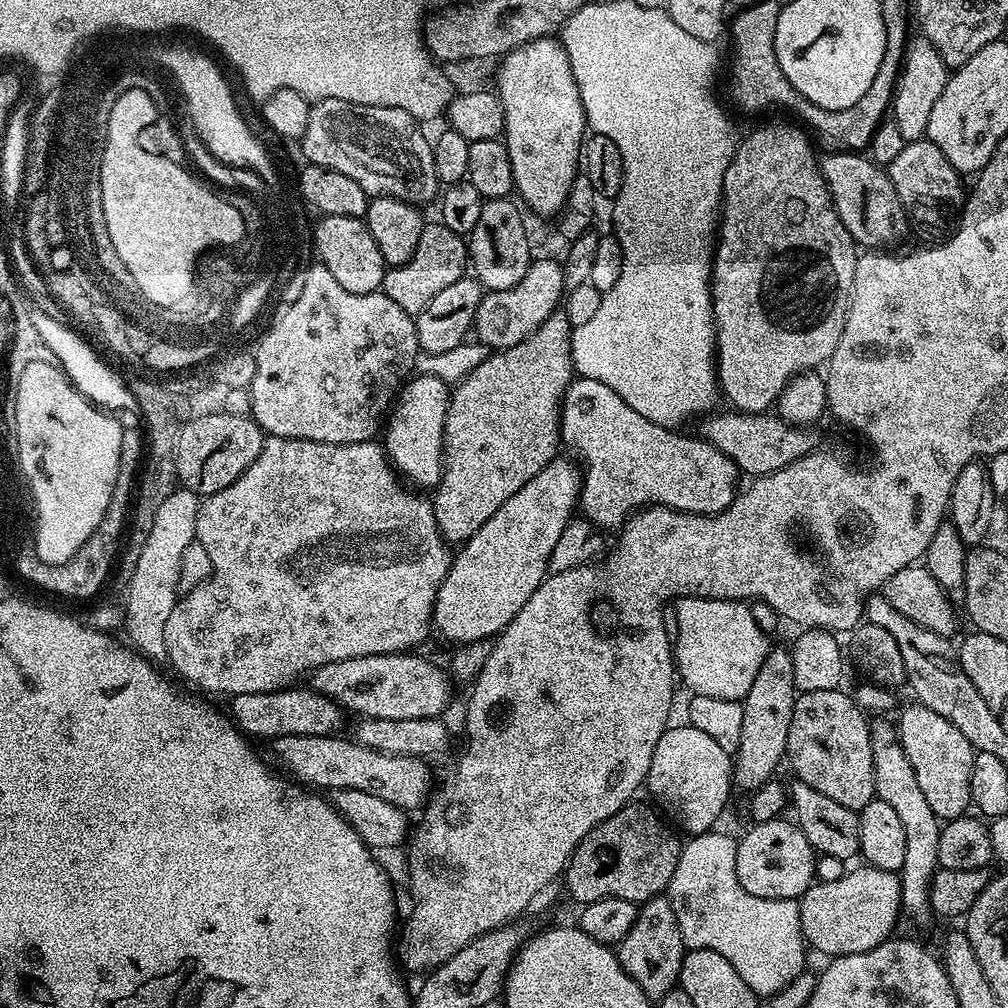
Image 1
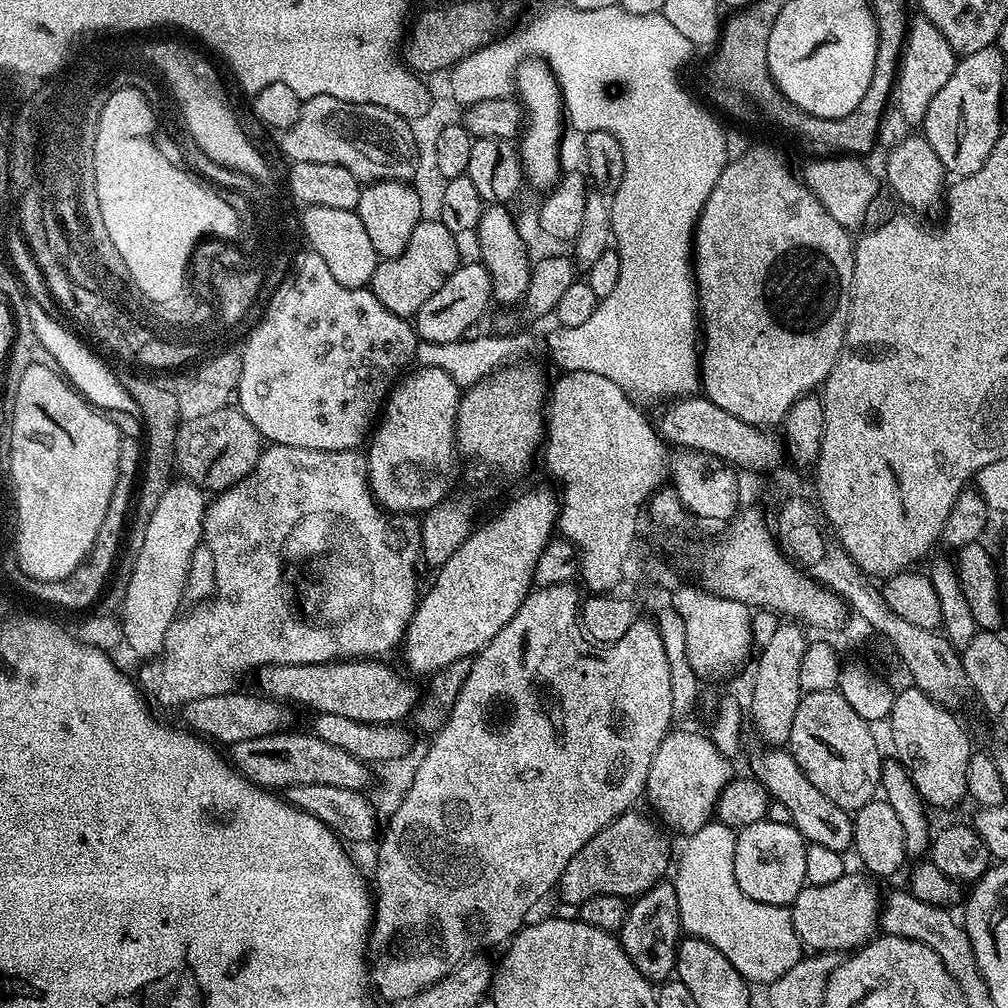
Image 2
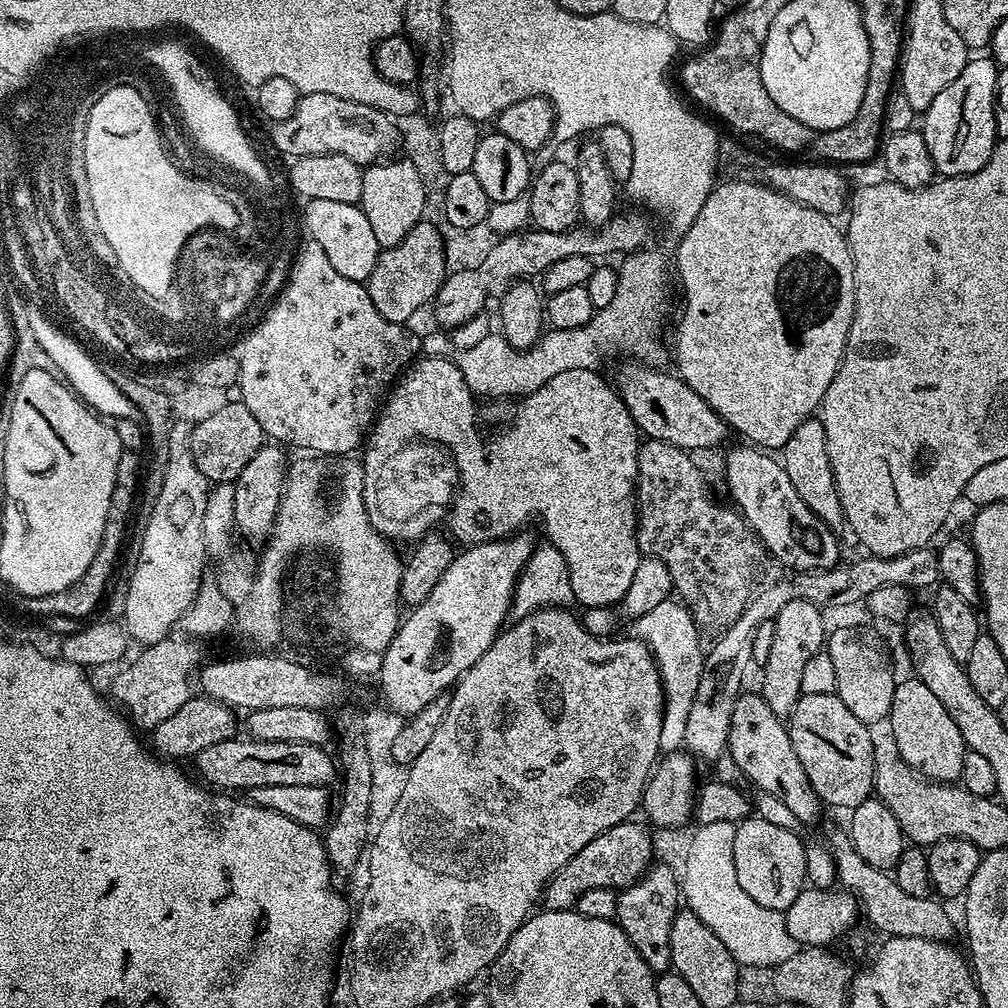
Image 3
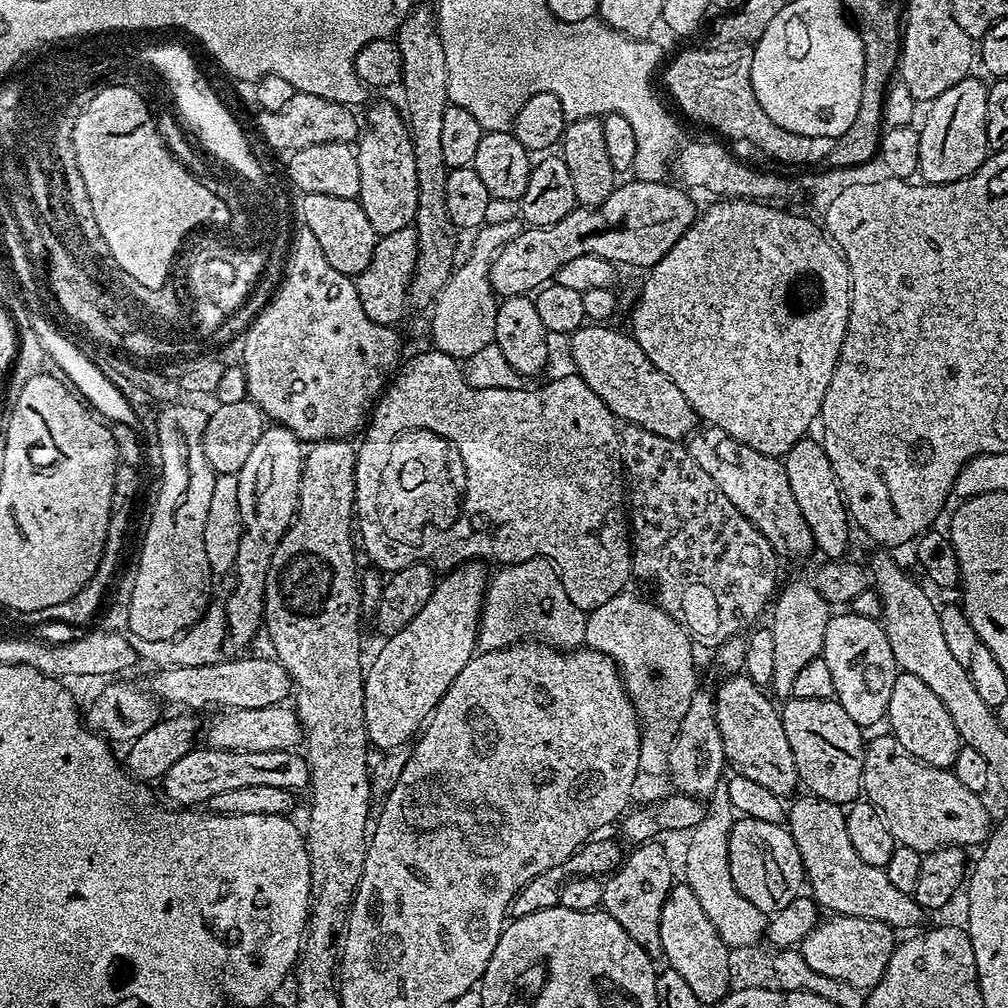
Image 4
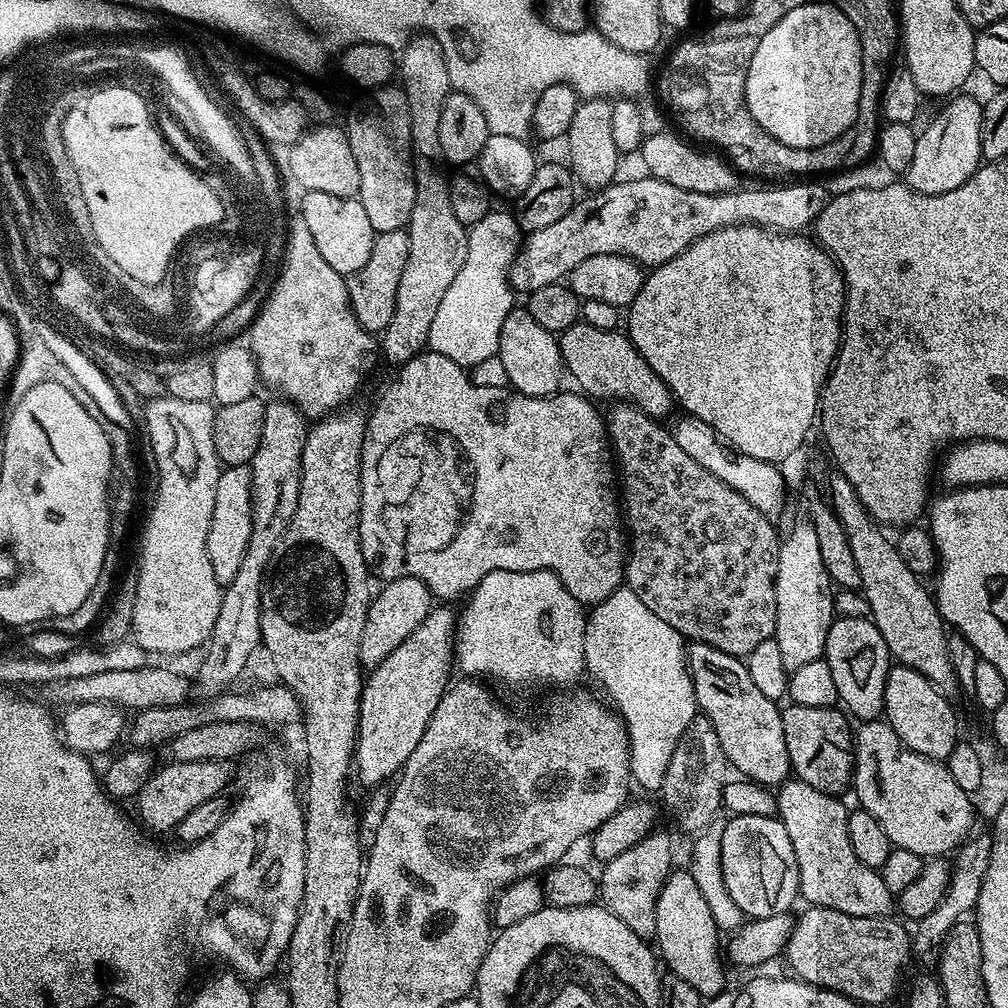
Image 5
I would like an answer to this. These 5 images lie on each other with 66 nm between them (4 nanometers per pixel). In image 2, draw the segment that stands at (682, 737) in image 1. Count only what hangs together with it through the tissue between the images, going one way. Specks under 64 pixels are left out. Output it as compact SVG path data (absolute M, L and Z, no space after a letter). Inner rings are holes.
M677 730L669 731L662 745L658 746L647 775L645 797L666 826L668 824L689 836L713 819L718 794L733 779L733 763L717 750L711 737Z

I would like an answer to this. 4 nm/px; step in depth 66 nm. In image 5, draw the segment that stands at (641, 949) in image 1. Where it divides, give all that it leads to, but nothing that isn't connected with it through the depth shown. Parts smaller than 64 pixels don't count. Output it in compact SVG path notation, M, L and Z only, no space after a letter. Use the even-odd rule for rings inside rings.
M654 830L630 850L622 850L618 858L607 861L603 865L604 873L598 876L598 896L603 907L608 908L610 914L622 918L622 922L626 922L626 926L630 926L638 938L649 942L656 939L658 894L674 868L671 860L673 841L672 836Z

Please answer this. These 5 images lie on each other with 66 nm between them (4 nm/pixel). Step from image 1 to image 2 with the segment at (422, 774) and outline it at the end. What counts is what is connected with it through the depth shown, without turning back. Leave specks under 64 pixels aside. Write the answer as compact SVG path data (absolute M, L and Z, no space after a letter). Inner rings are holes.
M311 731L275 732L262 738L250 738L246 742L231 745L230 763L241 776L253 780L261 788L286 790L290 786L342 786L346 790L364 790L368 784L369 765L322 742L322 738L313 736Z

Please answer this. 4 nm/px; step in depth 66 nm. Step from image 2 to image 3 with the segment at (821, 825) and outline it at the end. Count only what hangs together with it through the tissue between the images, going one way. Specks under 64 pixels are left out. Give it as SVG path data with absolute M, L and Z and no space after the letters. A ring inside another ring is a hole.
M741 695L733 707L730 718L727 755L732 755L736 768L756 788L761 788L768 796L773 796L790 815L804 824L812 824L820 816L822 801L810 786L798 754L790 742L785 721L776 716L770 706L766 706L763 696Z

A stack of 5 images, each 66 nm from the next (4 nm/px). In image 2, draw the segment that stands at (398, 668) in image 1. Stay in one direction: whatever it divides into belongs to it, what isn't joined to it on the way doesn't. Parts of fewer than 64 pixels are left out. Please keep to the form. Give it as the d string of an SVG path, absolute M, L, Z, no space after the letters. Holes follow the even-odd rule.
M345 658L331 664L271 664L259 669L254 679L261 693L270 700L301 704L313 713L342 714L354 722L394 724L413 715L418 704L416 688L388 664L376 658Z

